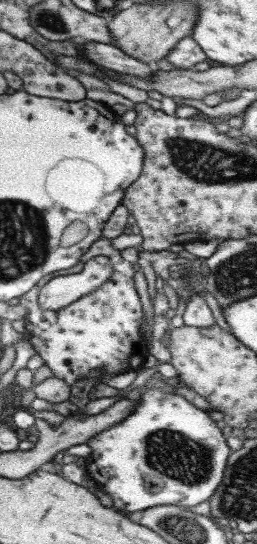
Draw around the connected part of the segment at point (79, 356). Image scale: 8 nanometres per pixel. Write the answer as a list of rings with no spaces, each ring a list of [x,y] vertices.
[[[105,237],[96,240],[80,261],[85,263],[95,256],[107,256],[113,264],[113,274],[98,290],[82,296],[76,302],[56,311],[40,307],[38,294],[54,277],[51,274],[44,276],[36,286],[19,297],[19,303],[27,310],[28,341],[52,370],[53,376],[64,380],[70,387],[100,370],[104,372],[102,380],[106,383],[118,374],[136,371],[146,365],[150,356],[141,332],[143,304],[134,287],[134,266],[126,262],[120,250],[116,250],[111,240]]]

